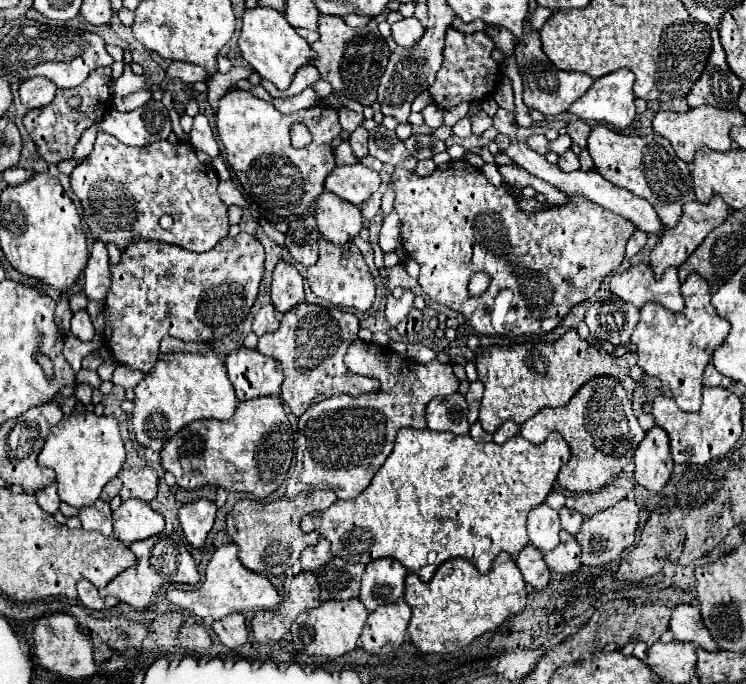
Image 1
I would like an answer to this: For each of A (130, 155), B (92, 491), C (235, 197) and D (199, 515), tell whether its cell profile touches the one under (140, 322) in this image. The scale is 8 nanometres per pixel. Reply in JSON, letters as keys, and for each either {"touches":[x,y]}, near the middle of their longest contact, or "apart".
{"A":{"touches":[175,244]},"B":"apart","C":"apart","D":"apart"}

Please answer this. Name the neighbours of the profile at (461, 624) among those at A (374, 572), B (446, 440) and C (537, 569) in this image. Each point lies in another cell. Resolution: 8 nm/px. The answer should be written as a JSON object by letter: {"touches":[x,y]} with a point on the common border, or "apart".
{"A":{"touches":[404,585]},"B":{"touches":[463,558]},"C":{"touches":[519,570]}}

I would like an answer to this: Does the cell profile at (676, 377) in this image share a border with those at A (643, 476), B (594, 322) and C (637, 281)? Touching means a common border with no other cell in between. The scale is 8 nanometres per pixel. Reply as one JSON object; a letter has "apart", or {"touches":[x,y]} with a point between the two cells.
{"A":"apart","B":{"touches":[635,326]},"C":{"touches":[668,308]}}

